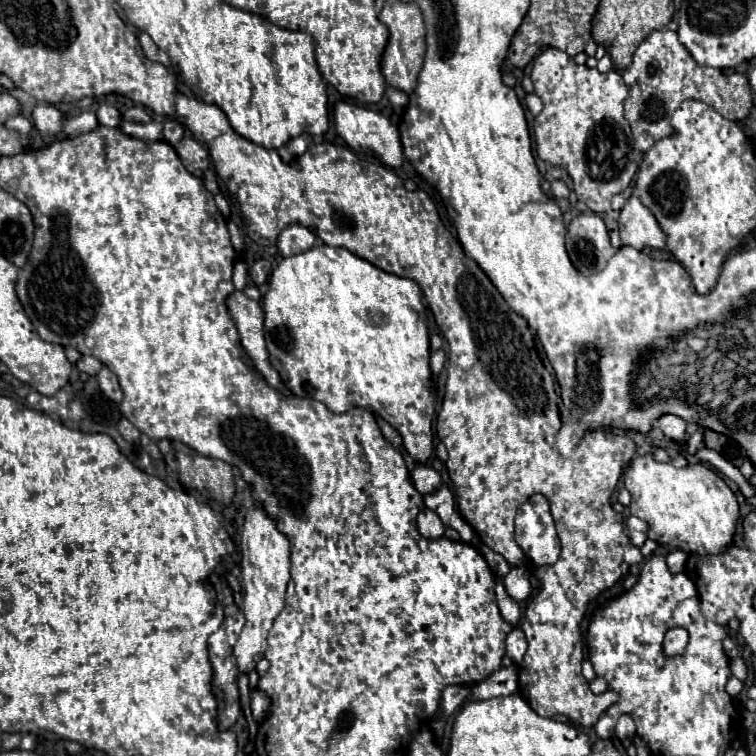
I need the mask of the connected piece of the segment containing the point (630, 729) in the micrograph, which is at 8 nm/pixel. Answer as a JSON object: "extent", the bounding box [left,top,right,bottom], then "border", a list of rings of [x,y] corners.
{"extent":[615,714,635,740],"border":[[[623,714],[619,720],[617,720],[617,726],[615,726],[615,734],[619,740],[625,740],[625,738],[633,738],[635,736],[635,722],[629,714]]]}

